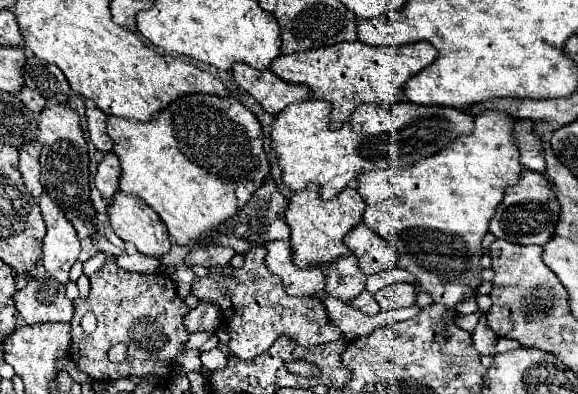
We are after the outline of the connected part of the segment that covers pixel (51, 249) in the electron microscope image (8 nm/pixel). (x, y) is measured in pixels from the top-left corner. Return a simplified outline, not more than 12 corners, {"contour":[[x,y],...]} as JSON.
{"contour":[[46,192],[42,264],[66,284],[80,254],[78,234]]}

